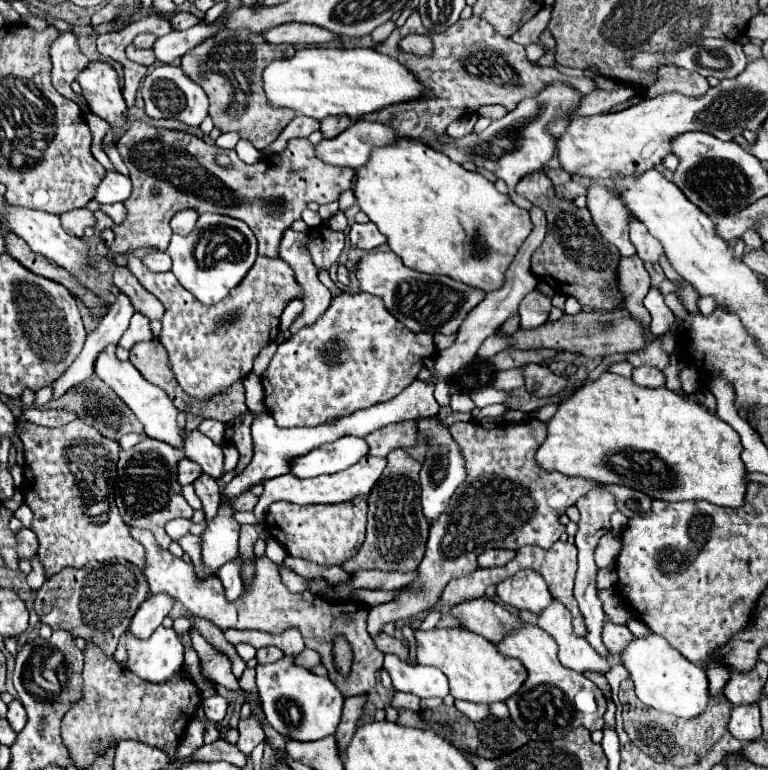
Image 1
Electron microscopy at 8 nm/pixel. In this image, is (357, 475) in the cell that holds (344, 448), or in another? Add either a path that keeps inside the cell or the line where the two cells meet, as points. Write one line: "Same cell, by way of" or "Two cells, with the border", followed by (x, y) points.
Two cells, with the border (291, 474), (306, 479), (338, 473), (339, 471), (351, 468), (368, 455)

